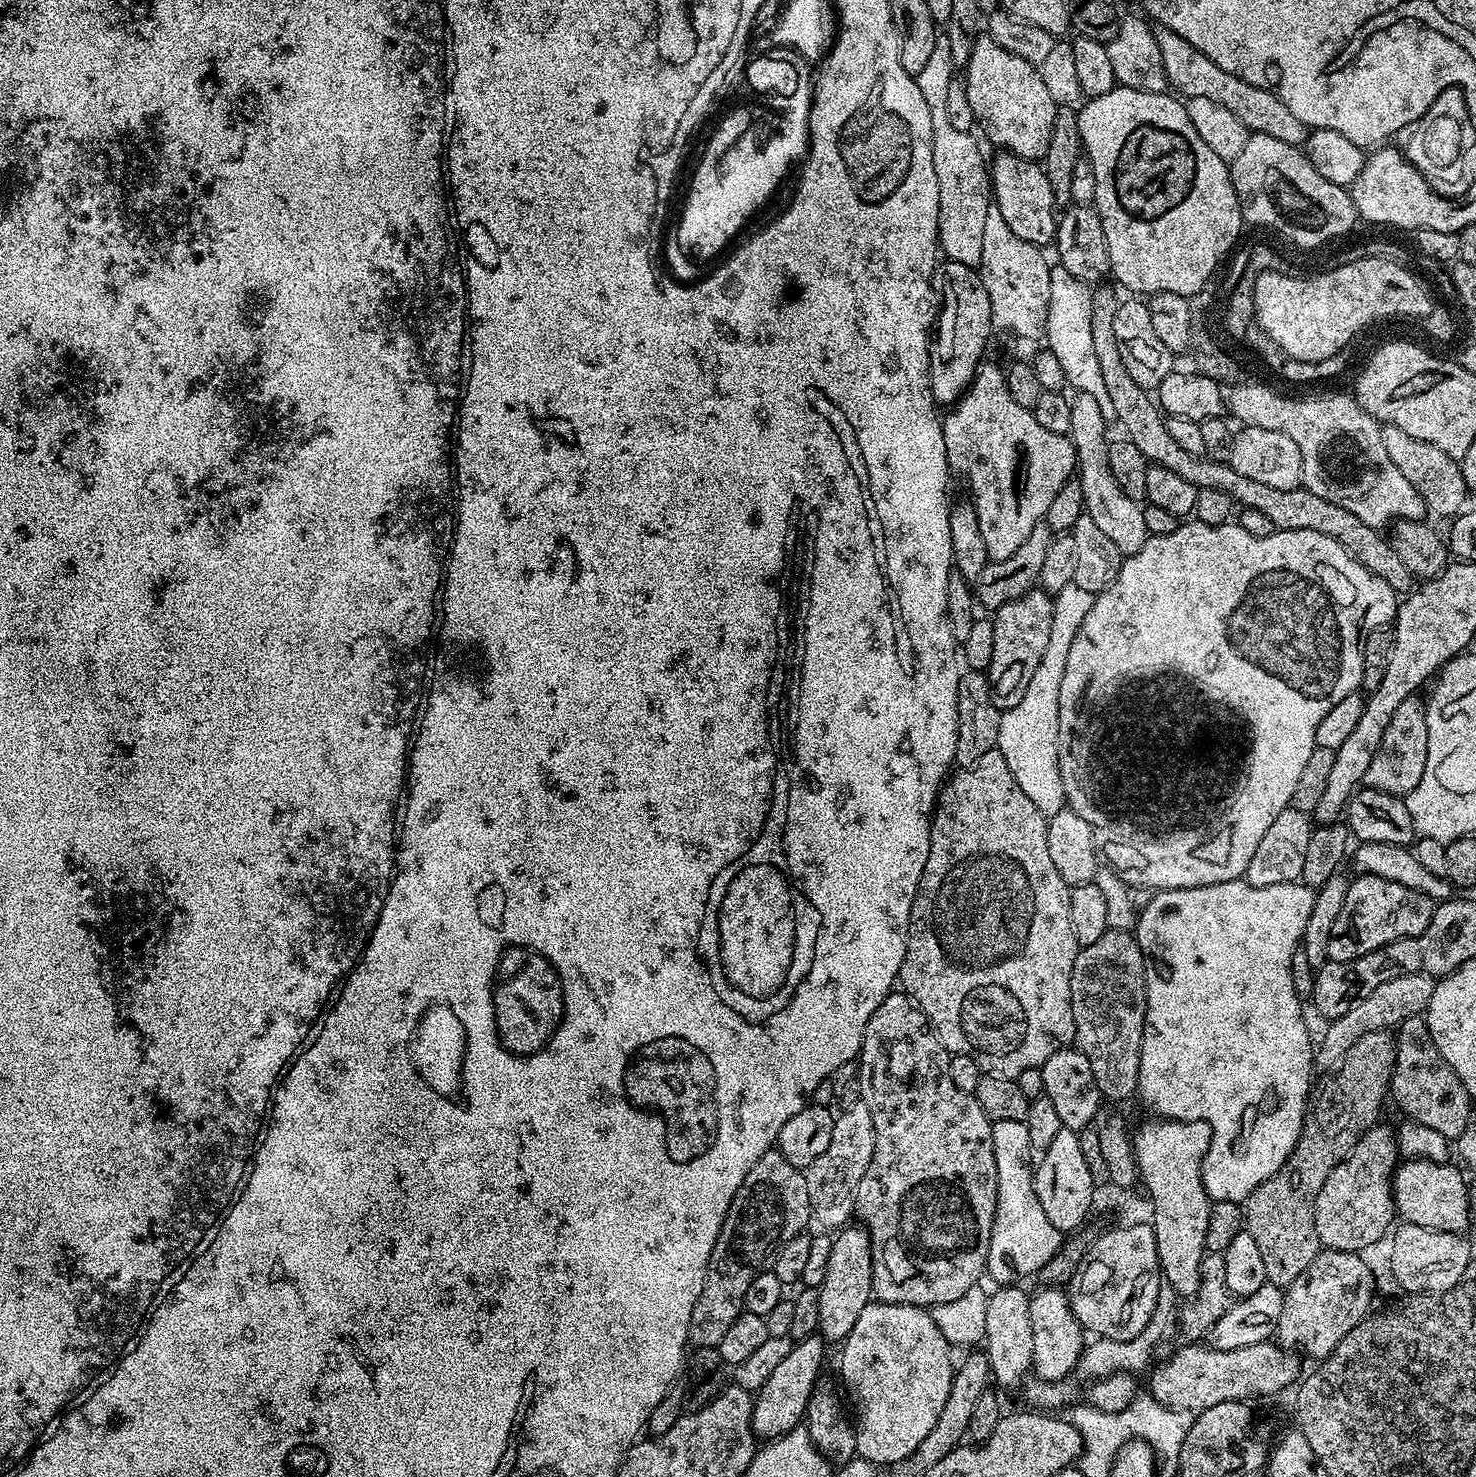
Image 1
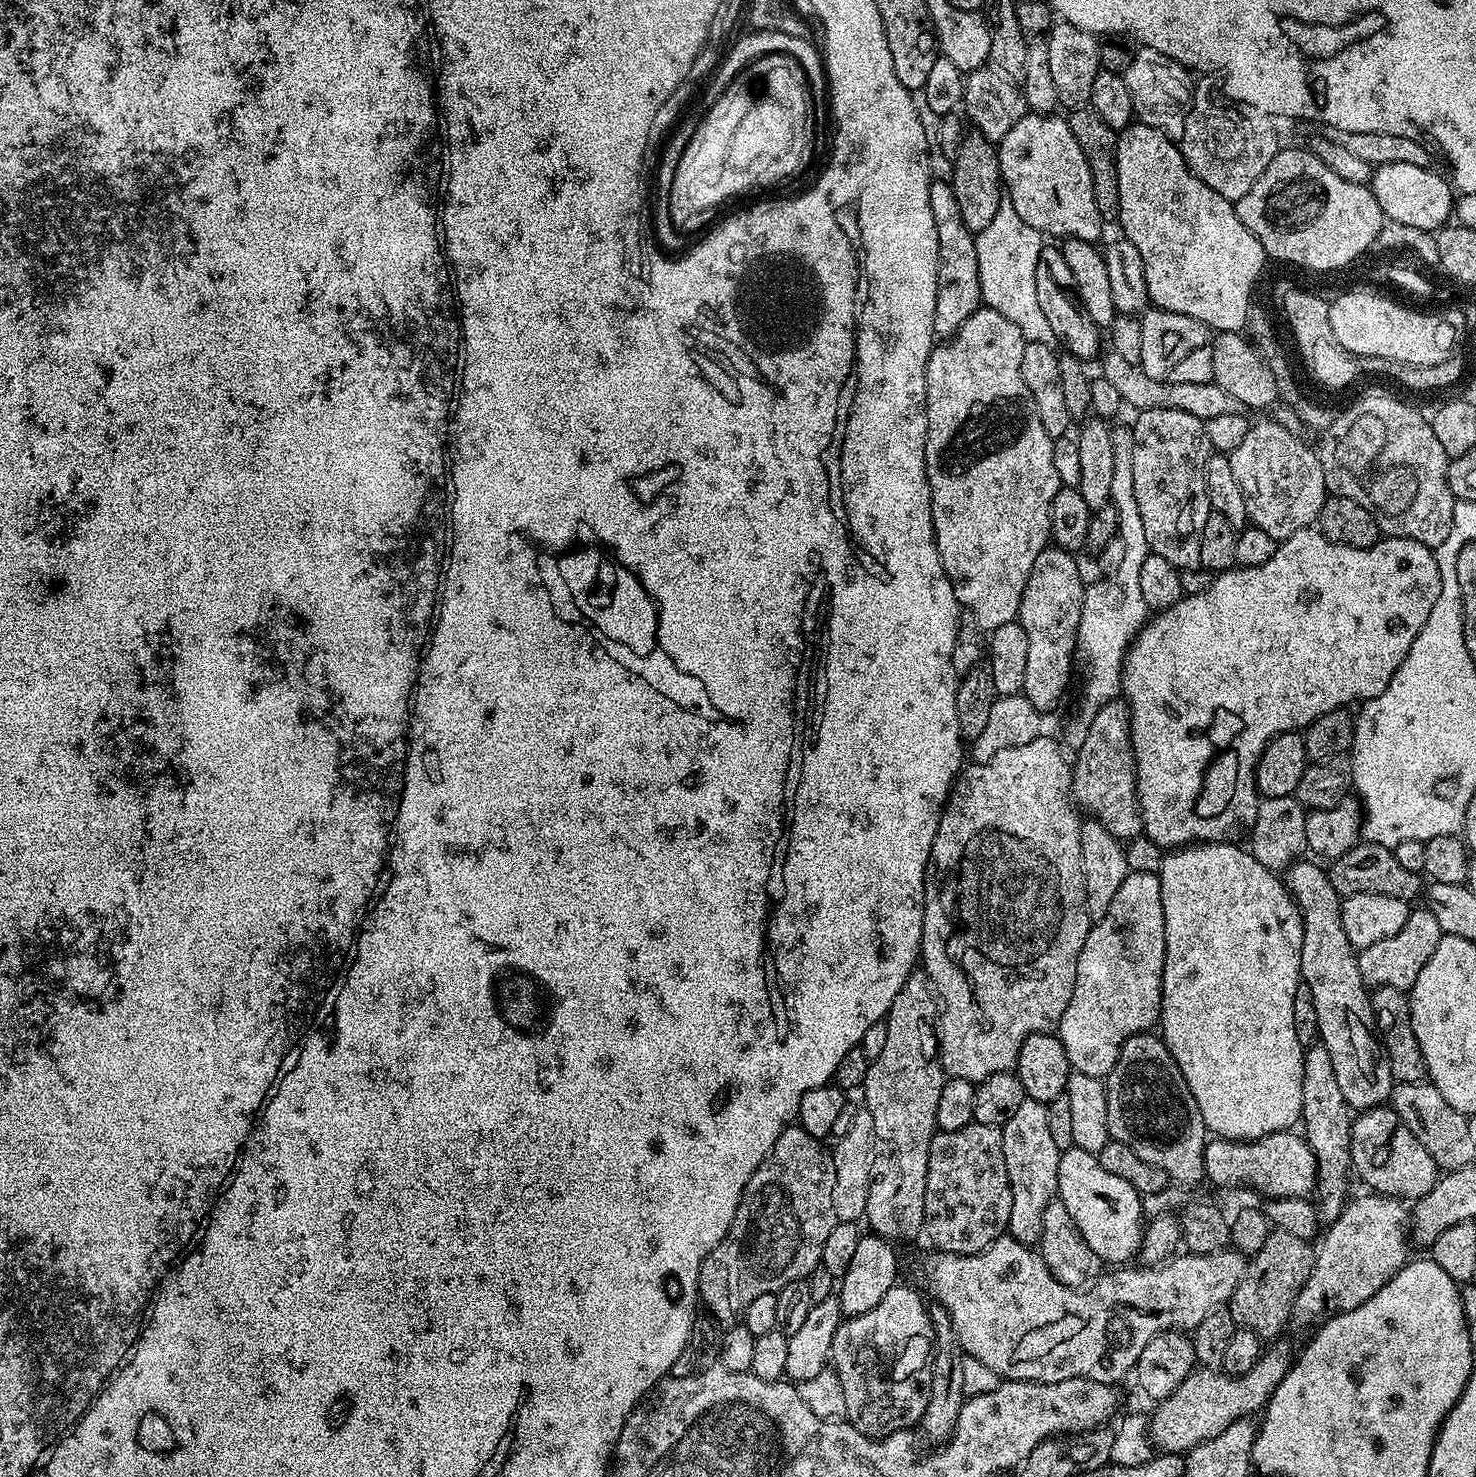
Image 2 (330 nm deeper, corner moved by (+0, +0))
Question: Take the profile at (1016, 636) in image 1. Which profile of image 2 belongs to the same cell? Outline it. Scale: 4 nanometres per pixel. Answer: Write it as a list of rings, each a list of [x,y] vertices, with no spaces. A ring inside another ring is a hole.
[[[1049,546],[1034,558],[1034,566],[1030,570],[1030,578],[1026,582],[1026,590],[1022,590],[1022,602],[1018,622],[1022,630],[1026,630],[1026,643],[1030,646],[1026,653],[1026,682],[1022,695],[1028,699],[1042,714],[1052,712],[1064,700],[1068,692],[1068,682],[1072,678],[1072,655],[1078,652],[1076,635],[1082,618],[1082,598],[1086,580],[1080,577],[1080,568],[1076,565],[1077,557],[1073,553],[1055,546]]]

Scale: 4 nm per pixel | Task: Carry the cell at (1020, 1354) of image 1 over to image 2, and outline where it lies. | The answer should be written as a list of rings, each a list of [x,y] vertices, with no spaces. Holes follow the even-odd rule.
[[[1025,1099],[1010,1122],[1003,1126],[1002,1150],[1006,1158],[1006,1174],[1010,1178],[1010,1222],[1007,1235],[1029,1246],[1039,1245],[1042,1234],[1042,1214],[1049,1202],[1057,1199],[1058,1162],[1060,1151],[1054,1146],[1046,1122],[1046,1104]]]

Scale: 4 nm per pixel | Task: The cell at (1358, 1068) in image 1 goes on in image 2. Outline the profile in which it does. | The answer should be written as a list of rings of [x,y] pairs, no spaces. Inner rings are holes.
[[[1286,1230],[1269,1231],[1262,1250],[1258,1250],[1247,1261],[1244,1276],[1238,1282],[1236,1292],[1230,1301],[1232,1317],[1236,1319],[1237,1325],[1241,1328],[1249,1328],[1256,1333],[1261,1341],[1272,1342],[1276,1335],[1283,1330],[1292,1320],[1292,1307],[1302,1290],[1304,1283],[1310,1278],[1310,1270],[1316,1261],[1316,1253],[1313,1245],[1302,1238],[1294,1238],[1294,1234],[1286,1234]]]

